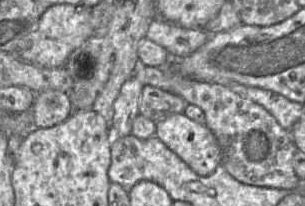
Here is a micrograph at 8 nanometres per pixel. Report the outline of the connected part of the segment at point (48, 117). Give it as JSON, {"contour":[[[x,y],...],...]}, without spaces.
{"contour":[[[49,89],[36,93],[31,111],[33,127],[50,128],[67,120],[74,107],[69,93]]]}

